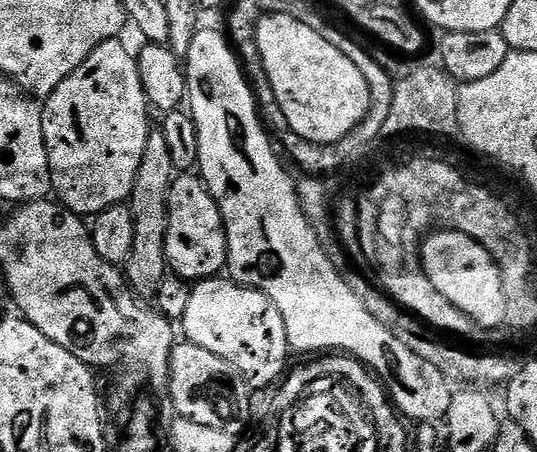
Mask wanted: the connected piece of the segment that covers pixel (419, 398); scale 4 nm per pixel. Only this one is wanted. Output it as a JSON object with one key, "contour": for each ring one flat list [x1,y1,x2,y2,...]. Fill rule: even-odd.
{"contour":[[205,27,198,30,191,42,191,50,183,58,183,67,187,112,193,117,196,128,199,175,215,198,225,223,225,237,229,243,228,275,238,284,258,288,277,307,279,314,283,314,283,326,287,326,289,347,294,353,325,354,330,350,340,350,356,357,376,373,402,417,410,416,413,422,444,421,455,393,445,381,446,373,419,358,419,354,411,351,402,340,395,338,395,334,391,334,391,330,387,330,385,324,374,318,361,297,351,290,342,269,332,264,311,222,304,216,294,177,289,177,288,170,277,157,278,149,257,111,252,87,226,33]]}

